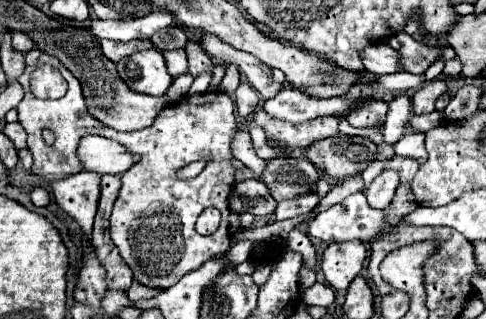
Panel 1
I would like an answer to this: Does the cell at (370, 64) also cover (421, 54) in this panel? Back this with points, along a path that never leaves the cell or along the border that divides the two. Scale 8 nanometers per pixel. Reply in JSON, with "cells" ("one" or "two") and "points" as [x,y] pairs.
{"cells":"two","points":[[387,41],[387,43],[390,43],[390,46],[392,46],[392,48],[395,48],[399,52],[401,69]]}

